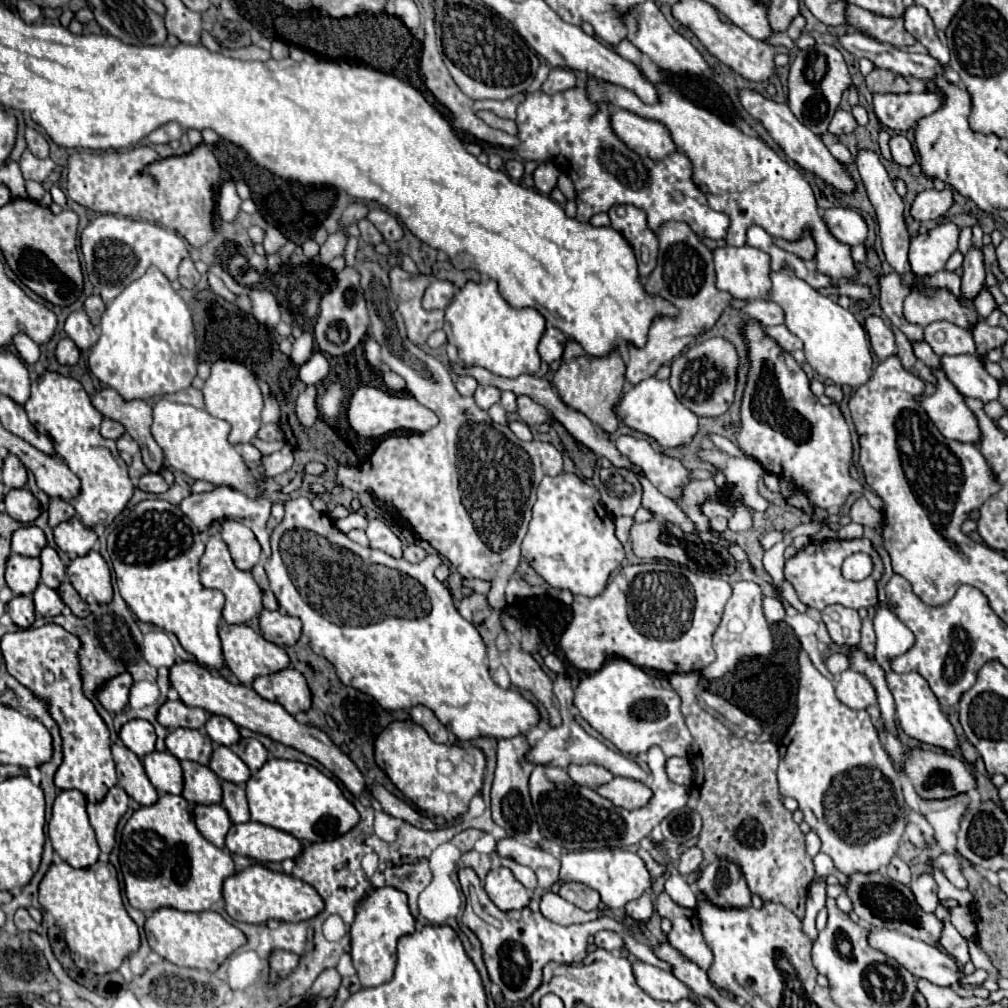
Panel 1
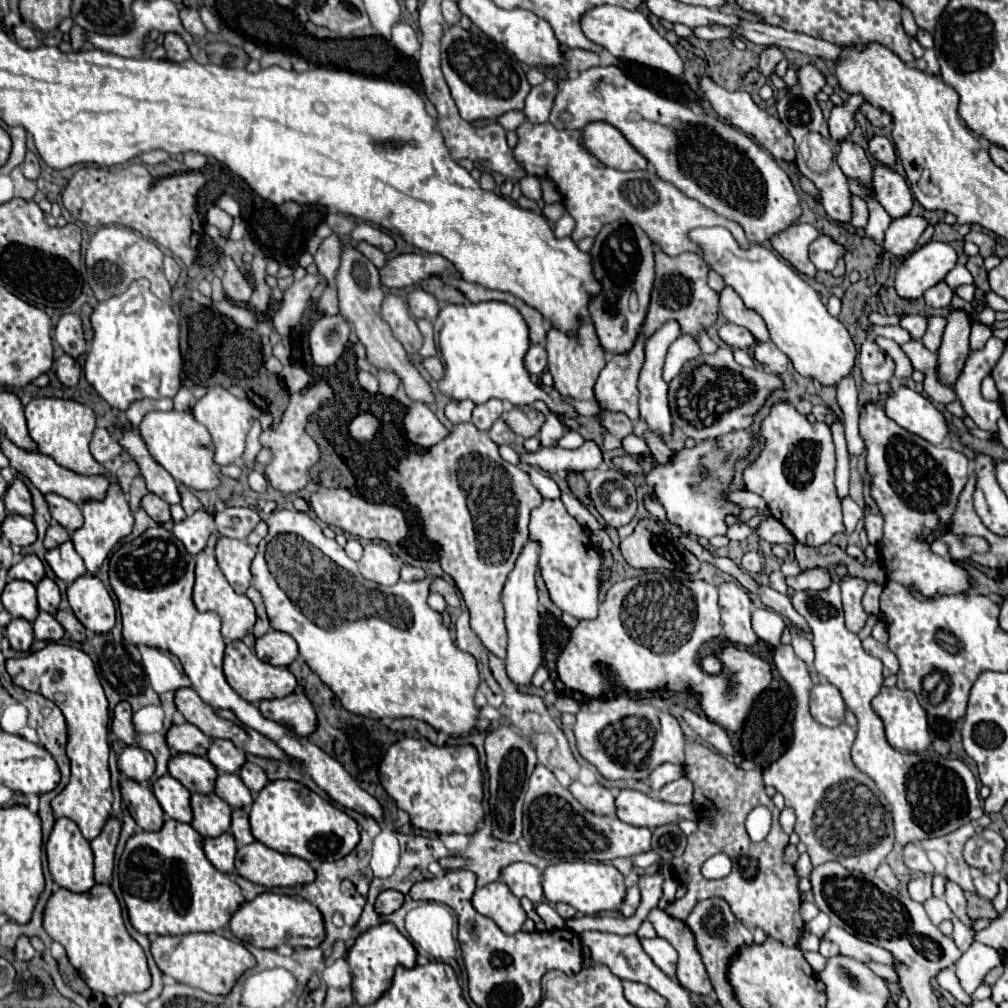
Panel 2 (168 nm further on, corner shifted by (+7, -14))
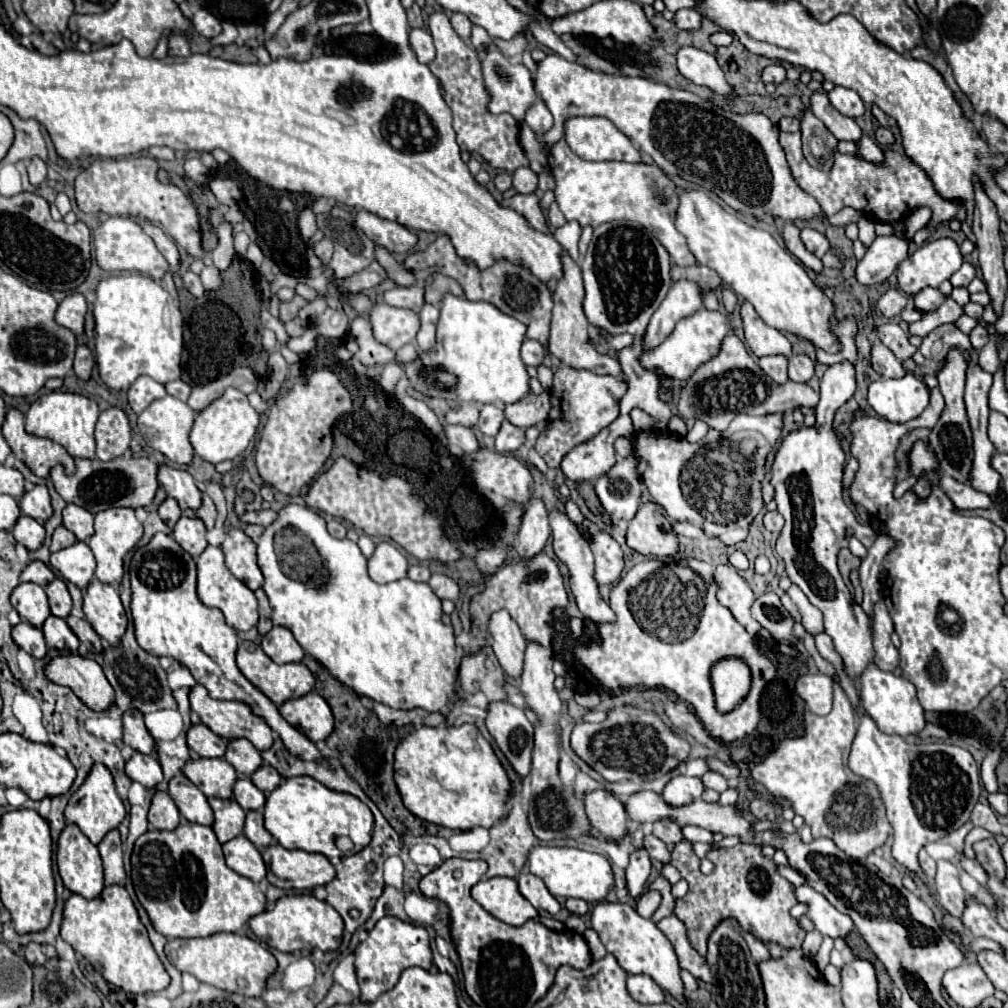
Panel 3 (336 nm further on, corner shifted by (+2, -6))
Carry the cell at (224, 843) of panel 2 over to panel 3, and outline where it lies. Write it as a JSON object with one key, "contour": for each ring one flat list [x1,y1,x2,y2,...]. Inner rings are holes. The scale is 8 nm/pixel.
{"contour":[[237,836,227,844,223,844,223,852,225,852,227,866,237,874,253,880,255,884,265,880,267,866,263,862,263,856,245,836]]}

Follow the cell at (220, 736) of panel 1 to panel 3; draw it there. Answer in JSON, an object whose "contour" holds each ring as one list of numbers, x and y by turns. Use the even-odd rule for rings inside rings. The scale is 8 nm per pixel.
{"contour":[[245,738,231,740,227,746,225,758,233,764,233,768,237,770,239,776,251,776,263,764,259,750]]}

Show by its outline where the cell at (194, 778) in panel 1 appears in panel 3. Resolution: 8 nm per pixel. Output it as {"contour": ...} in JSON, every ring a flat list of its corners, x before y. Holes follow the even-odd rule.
{"contour":[[209,798,209,804,215,812,215,824,213,830,221,844,233,840,243,832,245,826,245,812,237,802,233,800,221,800,221,798]]}

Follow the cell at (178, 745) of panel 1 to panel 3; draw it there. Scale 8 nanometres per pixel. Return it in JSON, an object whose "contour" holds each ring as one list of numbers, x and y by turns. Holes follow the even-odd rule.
{"contour":[[199,758,189,760,183,774,207,796,207,798,231,798,233,782,237,782,237,772,225,758]]}

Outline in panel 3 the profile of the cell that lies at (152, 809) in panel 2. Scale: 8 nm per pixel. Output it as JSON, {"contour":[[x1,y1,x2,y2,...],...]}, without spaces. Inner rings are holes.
{"contour":[[155,792,149,808,149,824,157,830,175,830,181,824,181,814,173,806,173,798,167,792]]}

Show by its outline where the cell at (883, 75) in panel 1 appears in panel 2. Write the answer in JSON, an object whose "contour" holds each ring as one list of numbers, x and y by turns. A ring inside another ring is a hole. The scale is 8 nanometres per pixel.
{"contour":[[864,102,860,106,860,110,874,126,892,126,892,114,888,114,886,110,880,110,880,108,872,106,870,102]]}

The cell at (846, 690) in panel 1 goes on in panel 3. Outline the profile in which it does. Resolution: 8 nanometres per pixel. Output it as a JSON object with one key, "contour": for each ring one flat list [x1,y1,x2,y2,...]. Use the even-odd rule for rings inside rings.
{"contour":[[805,674,795,682,795,692,805,700,813,714,825,716,831,712,833,702,833,682,827,674]]}

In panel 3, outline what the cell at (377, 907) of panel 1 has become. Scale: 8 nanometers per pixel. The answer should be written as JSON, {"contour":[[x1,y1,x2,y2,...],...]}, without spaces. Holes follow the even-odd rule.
{"contour":[[395,916,381,918,375,928,369,932,367,940,361,942,355,950,355,970,361,990,361,1002,375,1002,383,992,391,990,403,970,419,966,429,970,433,966,433,954,429,946,429,934,423,926,415,926,409,922,401,922]]}

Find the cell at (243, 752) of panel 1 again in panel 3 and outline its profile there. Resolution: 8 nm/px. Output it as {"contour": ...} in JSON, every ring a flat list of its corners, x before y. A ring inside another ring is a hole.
{"contour":[[263,764,263,766,251,776,251,782,253,782,259,790,263,790,265,794,269,794,269,792,273,792,273,790,281,784,281,776,277,774,277,770,273,770,273,766]]}

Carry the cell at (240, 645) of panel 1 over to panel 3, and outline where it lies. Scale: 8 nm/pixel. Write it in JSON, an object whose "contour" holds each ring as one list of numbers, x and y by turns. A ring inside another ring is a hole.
{"contour":[[241,642,239,650,237,650,237,666,239,670,247,676,249,682,253,682,253,686,257,686,273,704,283,704,287,700,293,698,301,698,305,694,309,694,315,686,315,678,311,674,311,670,301,664,301,662,293,662,293,664,275,664,263,650,261,646,253,644,253,642]]}

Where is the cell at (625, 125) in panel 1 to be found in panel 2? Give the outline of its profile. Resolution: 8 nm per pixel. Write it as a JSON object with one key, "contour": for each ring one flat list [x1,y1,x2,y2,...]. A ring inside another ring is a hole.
{"contour":[[590,122,584,130,584,146,606,166,616,170,646,170,648,160,608,122]]}

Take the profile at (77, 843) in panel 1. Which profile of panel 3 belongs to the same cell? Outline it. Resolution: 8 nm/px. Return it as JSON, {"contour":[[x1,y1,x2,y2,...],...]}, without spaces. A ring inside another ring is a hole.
{"contour":[[69,824,61,832,57,866,65,888,83,898,97,898,103,890,103,866,97,846,75,826]]}

